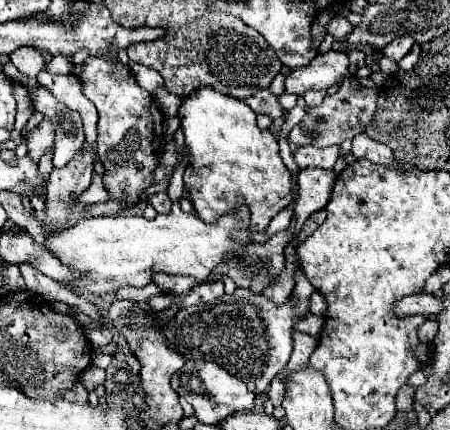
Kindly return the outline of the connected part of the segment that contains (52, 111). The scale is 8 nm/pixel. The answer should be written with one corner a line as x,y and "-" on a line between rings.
34,87
30,91
30,97
34,101
34,109
40,111
44,117
48,117
56,131
56,143
54,143
54,167
64,167
72,157
78,155
82,143
84,143
84,131
82,131
82,119
76,111
62,105
46,87

